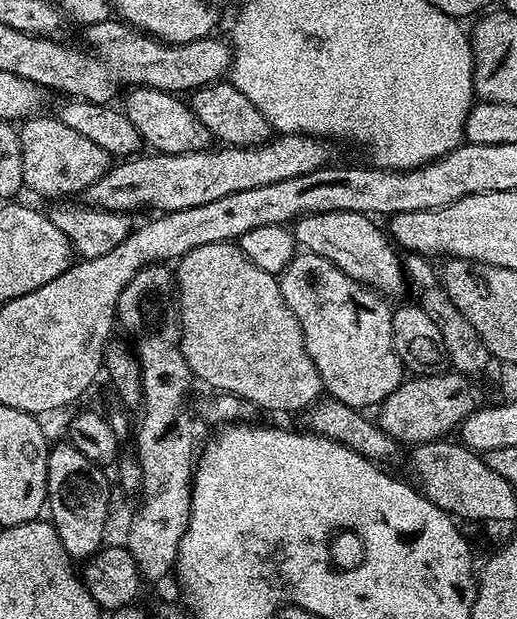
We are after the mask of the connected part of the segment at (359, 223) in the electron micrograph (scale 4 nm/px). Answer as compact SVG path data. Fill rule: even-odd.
M322 212L302 216L295 221L294 235L301 249L326 257L334 262L334 266L338 266L338 270L342 270L342 274L368 288L375 288L385 297L393 298L403 290L404 284L406 288L406 273L402 267L401 255L396 254L397 249L389 233L376 224L379 223L373 217L362 212Z

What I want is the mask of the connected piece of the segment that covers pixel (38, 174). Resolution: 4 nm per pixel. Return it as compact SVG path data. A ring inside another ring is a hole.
M37 115L35 118L29 118L19 125L20 145L22 146L22 178L24 179L24 188L27 191L37 192L40 196L60 196L56 198L72 198L75 194L83 194L88 187L102 174L108 171L110 167L110 157L102 146L94 146L90 138L82 138L70 126L66 126L62 121L53 118L51 115Z

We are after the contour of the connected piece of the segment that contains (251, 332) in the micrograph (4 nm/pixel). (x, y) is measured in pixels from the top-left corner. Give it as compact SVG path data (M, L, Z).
M229 242L227 244L198 246L194 250L190 250L186 255L179 257L178 263L174 268L174 275L180 314L180 349L190 366L193 377L199 383L201 380L202 383L209 384L212 388L217 388L215 390L217 393L228 393L247 400L257 409L262 408L276 412L293 412L293 414L296 414L321 399L324 392L321 376L318 374L317 367L314 366L313 359L310 358L310 354L305 348L305 336L301 323L298 322L294 312L290 310L290 306L286 305L286 300L282 296L279 279L269 274L268 271L262 270L261 267L254 265L254 262L250 262L250 258L246 258L246 254L240 248L239 243Z

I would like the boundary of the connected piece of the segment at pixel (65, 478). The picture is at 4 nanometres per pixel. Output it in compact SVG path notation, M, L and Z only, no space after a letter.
M71 442L53 443L48 453L47 515L56 528L60 545L73 561L83 562L100 551L104 540L104 523L108 520L108 484L104 481L103 467L97 466L78 454Z

